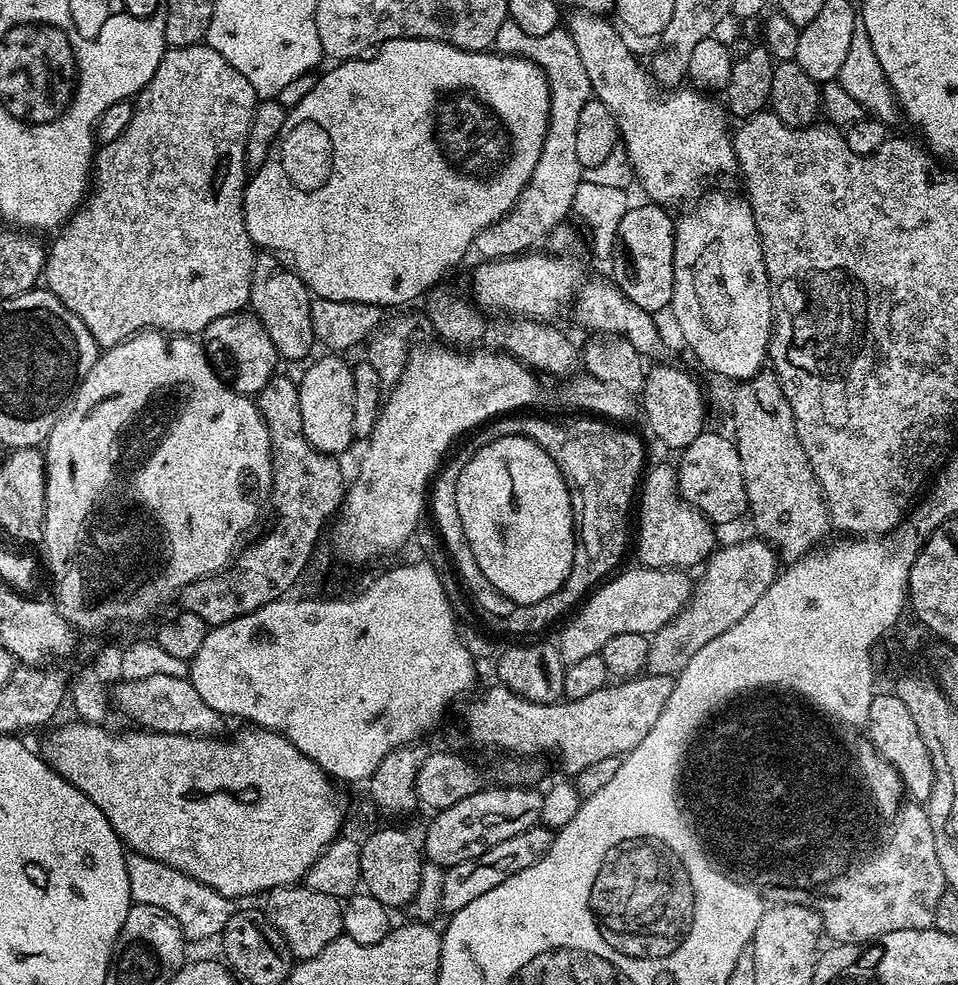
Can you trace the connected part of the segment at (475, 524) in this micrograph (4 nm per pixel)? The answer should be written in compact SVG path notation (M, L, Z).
M498 436L486 446L479 448L474 454L474 458L470 458L470 462L466 462L466 466L460 471L456 487L456 509L458 518L462 518L462 530L466 542L470 542L470 550L474 550L474 562L478 562L478 570L482 570L482 574L486 574L490 586L494 586L502 594L506 594L506 598L510 598L513 605L523 606L542 602L542 598L550 598L550 594L554 594L564 585L572 569L576 553L577 526L573 524L571 498L564 475L560 473L560 468L554 462L554 458L550 458L550 454L546 454L536 442L525 436Z

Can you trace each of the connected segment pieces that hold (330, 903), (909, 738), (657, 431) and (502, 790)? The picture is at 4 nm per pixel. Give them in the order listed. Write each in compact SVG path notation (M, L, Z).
M289 886L274 888L267 893L268 912L266 919L286 938L286 946L292 951L297 961L309 960L330 942L337 940L344 931L344 910L341 901L330 894L318 894L318 890L310 890L307 886Z
M891 691L873 695L870 702L870 714L866 729L868 740L886 758L886 762L900 776L904 783L904 791L913 801L926 802L932 796L934 786L934 766L930 758L930 750L926 750L926 742L922 742L922 734L918 734L918 726L906 707L906 702Z
M660 364L657 368L649 367L644 373L644 386L642 391L642 416L648 419L648 428L668 448L683 450L698 438L700 432L705 431L704 424L704 396L700 393L700 384L684 368L676 364Z
M532 786L499 787L481 787L480 791L431 817L422 839L422 852L427 863L445 870L453 868L486 854L486 850L498 846L498 842L506 842L506 838L514 838L540 824L543 791L535 792Z

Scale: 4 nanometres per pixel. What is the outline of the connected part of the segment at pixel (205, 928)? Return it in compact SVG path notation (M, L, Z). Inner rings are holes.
M129 851L124 861L133 901L166 910L166 914L178 922L185 941L208 940L211 936L219 937L223 933L234 911L233 897L218 894L218 890L190 878L182 870L174 870L174 866L166 866L166 862L146 858L137 852Z

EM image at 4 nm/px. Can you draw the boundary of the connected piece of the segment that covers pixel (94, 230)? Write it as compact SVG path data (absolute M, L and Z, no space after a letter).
M207 43L191 44L185 48L168 48L158 62L158 70L154 70L154 78L150 78L150 82L135 97L130 126L126 126L122 138L114 138L114 142L99 145L94 156L90 191L80 209L59 229L52 248L50 244L47 249L42 280L47 291L53 292L62 302L62 306L66 306L66 310L82 318L86 330L94 334L94 342L101 349L112 348L145 330L195 337L203 334L206 326L214 322L214 318L222 318L226 314L234 314L249 307L254 245L244 221L244 186L246 142L257 103L254 86L250 86L250 82L246 82L246 78L242 78L242 74L238 74L238 70L234 70L234 66L230 66L230 62L226 62L226 58L218 54L218 50L209 48Z

